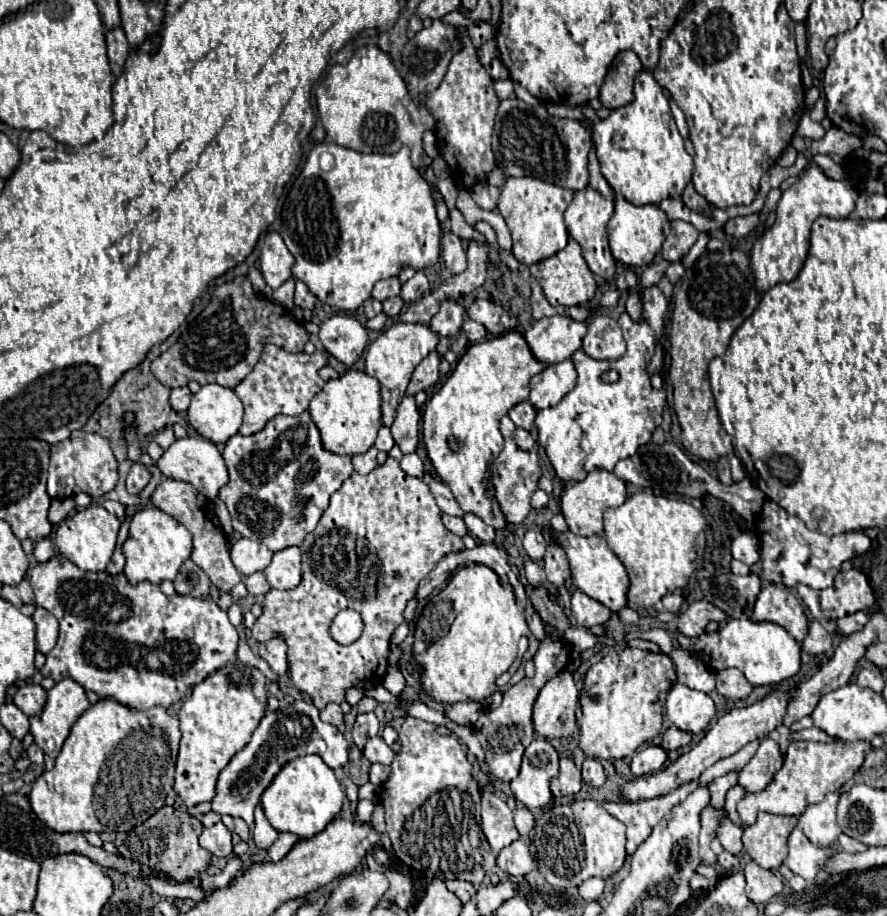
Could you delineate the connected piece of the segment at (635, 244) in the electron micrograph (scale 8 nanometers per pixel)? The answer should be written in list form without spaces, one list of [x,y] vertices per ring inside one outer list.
[[[615,198],[615,212],[609,220],[607,234],[609,234],[609,246],[615,256],[615,260],[627,264],[627,266],[645,266],[649,264],[655,254],[661,250],[661,244],[665,240],[663,226],[669,224],[665,212],[657,204],[647,206],[633,206],[625,198]]]

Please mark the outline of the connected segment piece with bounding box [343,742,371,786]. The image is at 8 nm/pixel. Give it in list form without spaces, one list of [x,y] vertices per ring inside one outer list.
[[[351,742],[349,748],[349,762],[343,766],[343,772],[349,780],[353,780],[357,786],[363,786],[369,782],[369,766],[371,762],[357,750],[357,746]]]

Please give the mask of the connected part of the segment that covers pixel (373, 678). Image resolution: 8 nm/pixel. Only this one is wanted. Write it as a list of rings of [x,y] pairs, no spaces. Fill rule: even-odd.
[[[387,458],[385,464],[377,466],[377,468],[371,470],[367,476],[353,474],[351,478],[347,478],[347,480],[343,482],[343,486],[331,496],[329,508],[323,512],[323,516],[321,516],[317,528],[315,528],[315,530],[303,540],[303,544],[301,544],[301,552],[303,552],[303,578],[301,578],[301,584],[299,584],[297,588],[291,588],[291,590],[273,590],[273,588],[271,588],[271,590],[265,594],[265,600],[263,600],[263,604],[261,604],[261,606],[263,606],[263,614],[257,618],[255,626],[251,628],[253,638],[255,638],[257,642],[265,642],[265,640],[277,638],[277,636],[281,636],[281,638],[285,640],[285,644],[287,644],[287,658],[289,658],[291,682],[293,682],[301,692],[309,694],[311,700],[313,700],[313,704],[315,704],[317,708],[325,708],[329,702],[335,702],[335,704],[345,702],[345,692],[347,692],[349,688],[371,690],[371,688],[375,688],[375,686],[379,686],[379,684],[383,682],[385,674],[387,674],[387,656],[389,656],[391,636],[393,636],[395,628],[403,622],[403,612],[405,612],[407,602],[413,598],[413,594],[417,594],[419,582],[437,566],[437,562],[439,562],[443,556],[447,556],[449,552],[455,550],[453,544],[461,544],[461,548],[465,548],[465,546],[463,546],[463,540],[461,540],[459,536],[455,536],[453,532],[449,532],[449,530],[443,526],[443,522],[441,522],[441,510],[439,510],[439,506],[437,506],[437,502],[435,502],[435,498],[433,498],[429,486],[427,486],[421,478],[407,476],[407,474],[399,468],[399,462],[397,462],[397,460]],[[343,608],[355,608],[355,610],[361,614],[363,624],[365,624],[361,638],[359,638],[357,642],[349,644],[349,646],[337,644],[337,642],[331,638],[331,634],[329,634],[331,620],[333,620],[333,618],[337,616],[337,612],[343,610]]]

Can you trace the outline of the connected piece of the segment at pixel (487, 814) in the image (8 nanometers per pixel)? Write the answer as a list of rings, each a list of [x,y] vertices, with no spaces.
[[[497,796],[481,798],[481,828],[493,854],[499,854],[505,846],[519,838],[511,808]]]

